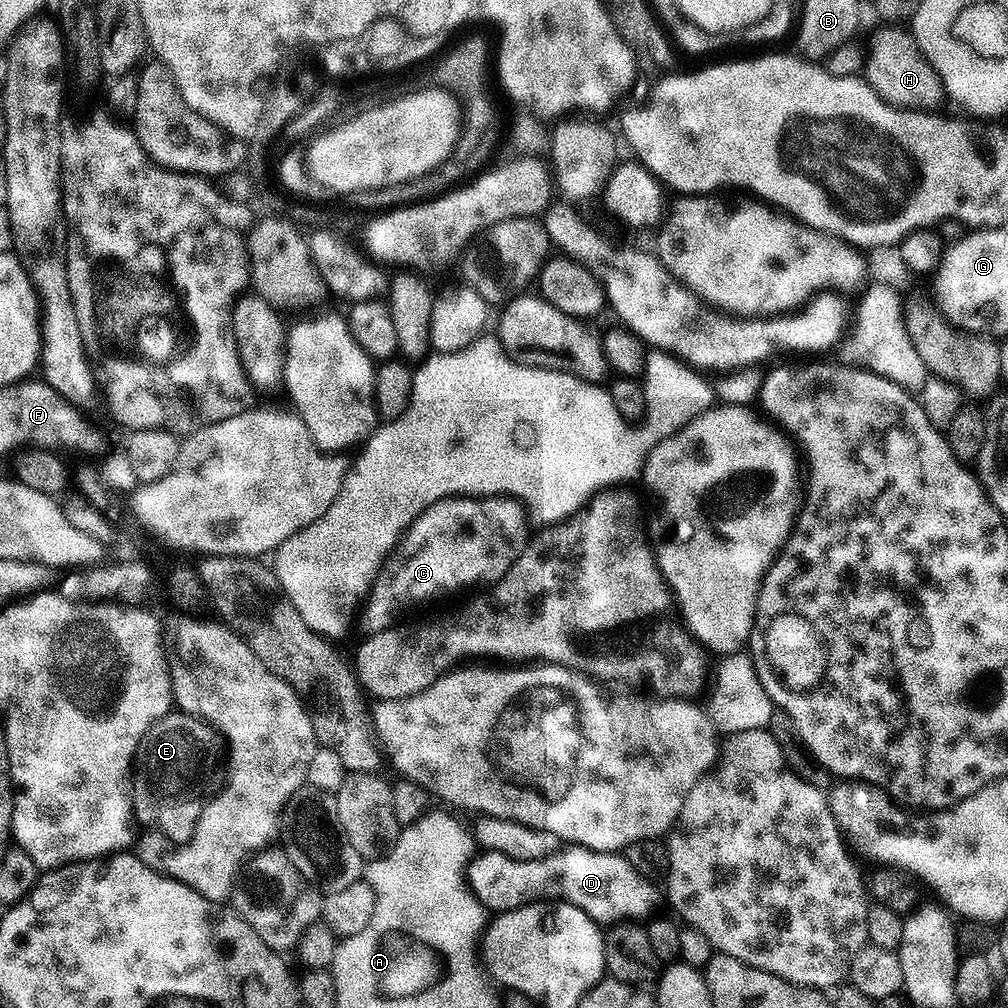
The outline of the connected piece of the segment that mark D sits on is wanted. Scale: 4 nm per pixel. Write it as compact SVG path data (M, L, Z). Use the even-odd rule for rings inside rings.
M579 846L565 847L554 855L534 862L522 862L506 854L481 851L468 861L466 884L476 900L492 914L509 912L537 902L565 900L581 908L601 926L627 920L639 921L647 917L656 904L657 885L638 874L638 870L630 866L627 855L591 852Z

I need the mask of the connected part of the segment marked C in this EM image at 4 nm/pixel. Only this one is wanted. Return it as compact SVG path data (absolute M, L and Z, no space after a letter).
M449 498L429 506L407 528L400 543L396 545L395 552L388 557L381 569L368 598L363 631L371 634L393 627L399 621L396 619L403 612L410 611L415 604L448 596L459 588L472 588L475 584L497 584L506 574L506 570L510 570L525 543L524 520L526 521L525 511L512 498Z

